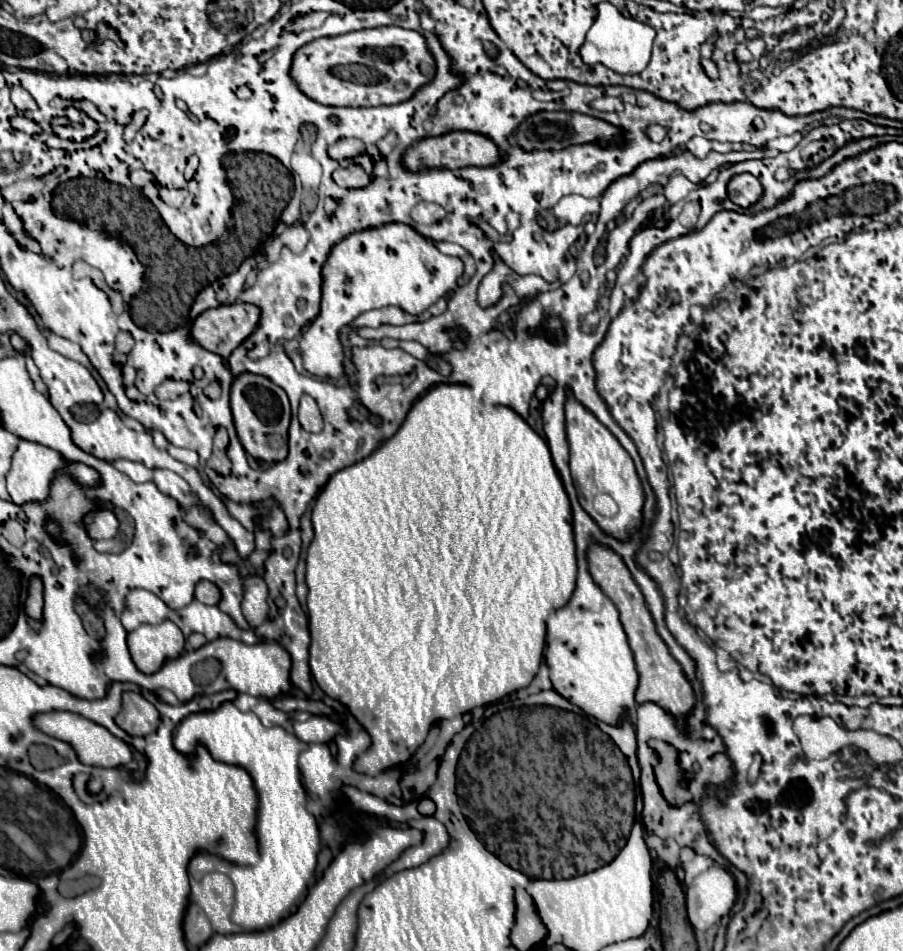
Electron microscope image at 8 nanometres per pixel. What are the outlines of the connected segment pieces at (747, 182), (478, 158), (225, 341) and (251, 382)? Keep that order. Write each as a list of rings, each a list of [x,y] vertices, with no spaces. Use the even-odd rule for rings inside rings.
[[[738,174],[728,182],[728,196],[734,204],[740,208],[748,208],[756,204],[762,196],[764,188],[760,186],[760,180],[752,174]]]
[[[450,132],[436,138],[424,138],[404,154],[404,166],[410,170],[422,168],[464,168],[464,166],[494,166],[500,162],[500,148],[478,132]]]
[[[236,302],[202,312],[192,328],[192,338],[206,350],[230,356],[260,324],[260,308]]]
[[[242,372],[234,378],[230,388],[230,408],[236,424],[238,438],[248,454],[256,460],[278,462],[284,460],[288,454],[288,426],[290,426],[290,402],[286,392],[276,386],[270,378]]]

